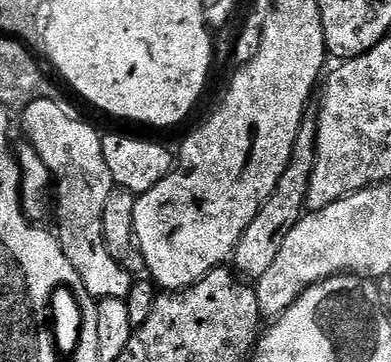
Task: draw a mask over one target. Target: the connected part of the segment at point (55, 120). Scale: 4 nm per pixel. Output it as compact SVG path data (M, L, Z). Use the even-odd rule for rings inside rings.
M56 97L40 98L27 104L20 111L21 126L25 129L28 145L47 164L55 183L55 210L57 206L57 243L63 248L63 256L71 260L71 268L79 272L87 292L95 299L124 298L132 290L135 278L123 269L119 260L107 252L107 240L103 236L103 208L107 196L115 189L111 168L103 156L102 135L89 122L76 118Z

